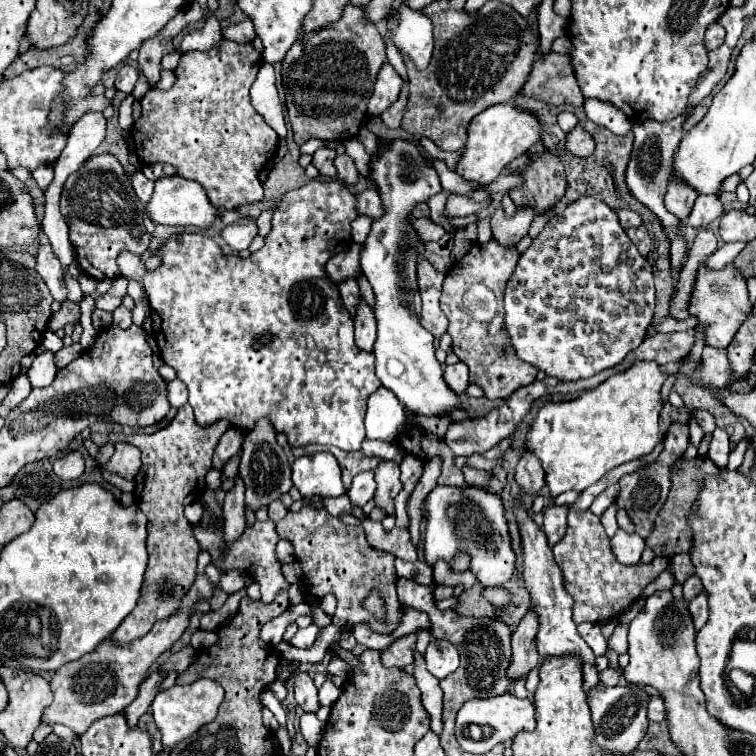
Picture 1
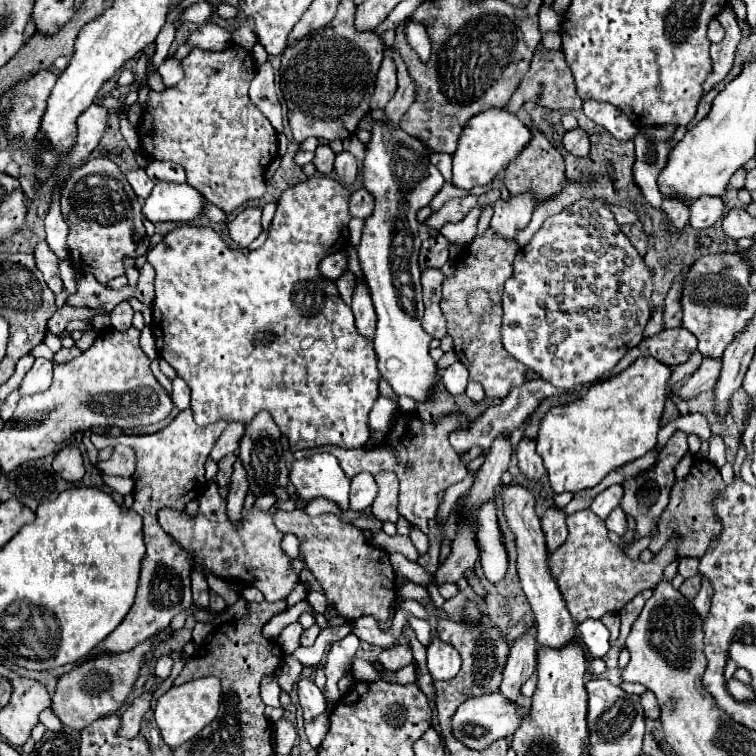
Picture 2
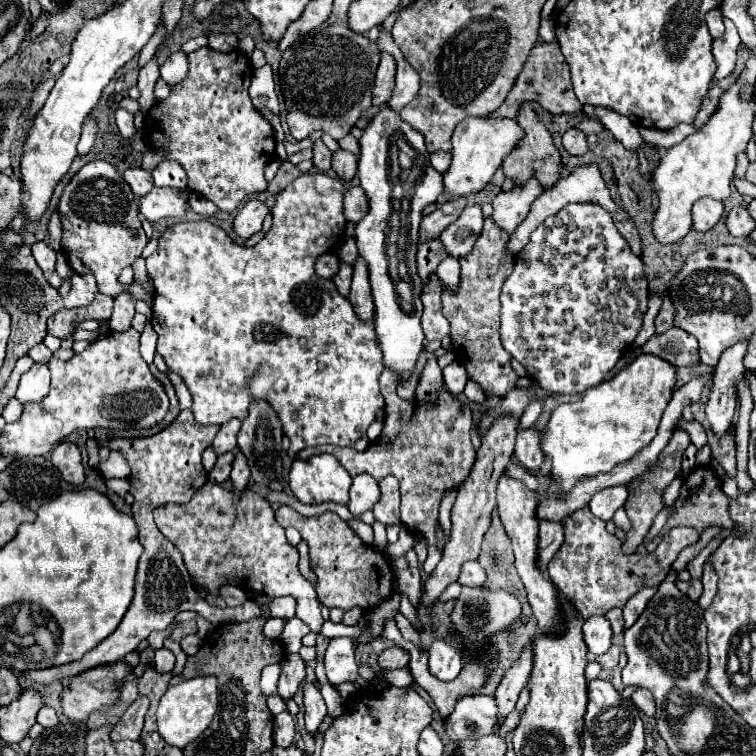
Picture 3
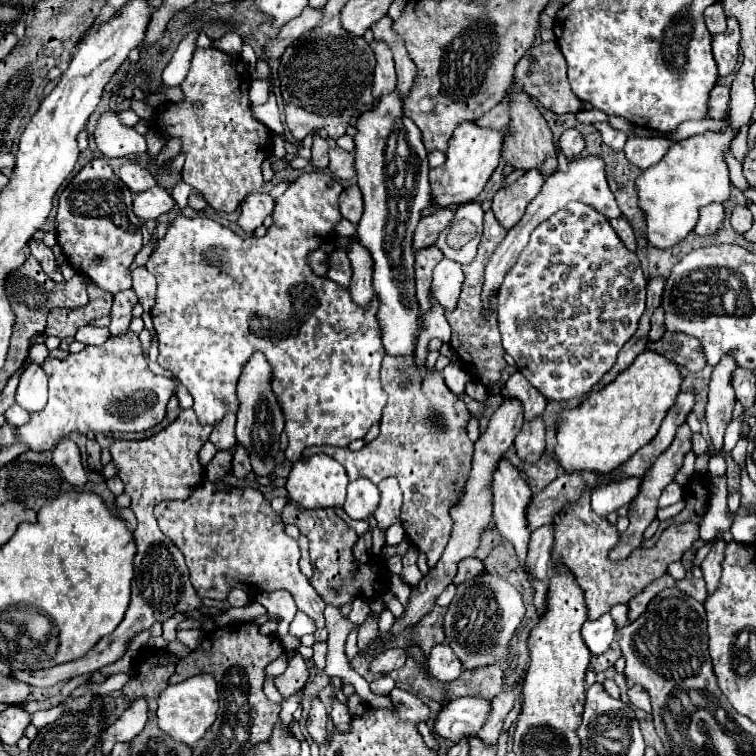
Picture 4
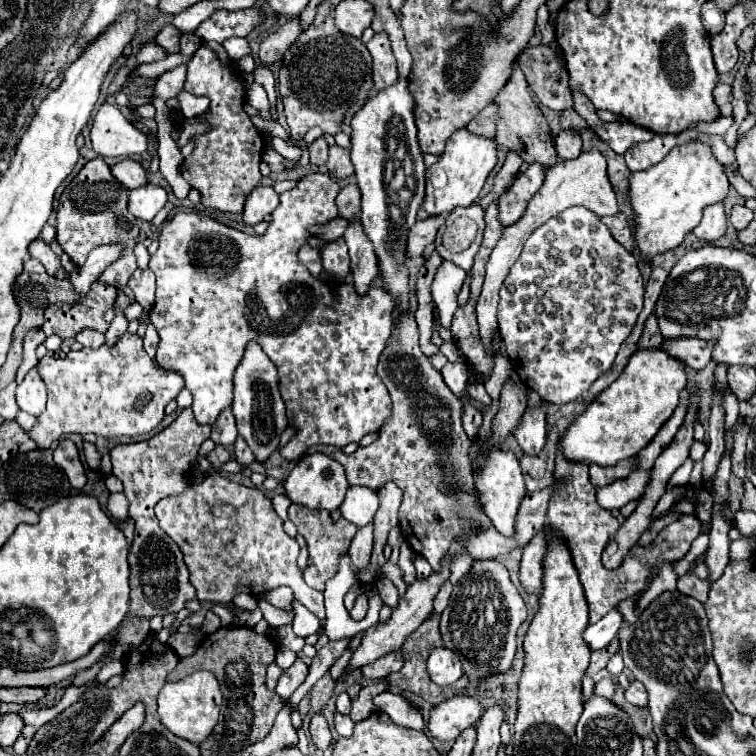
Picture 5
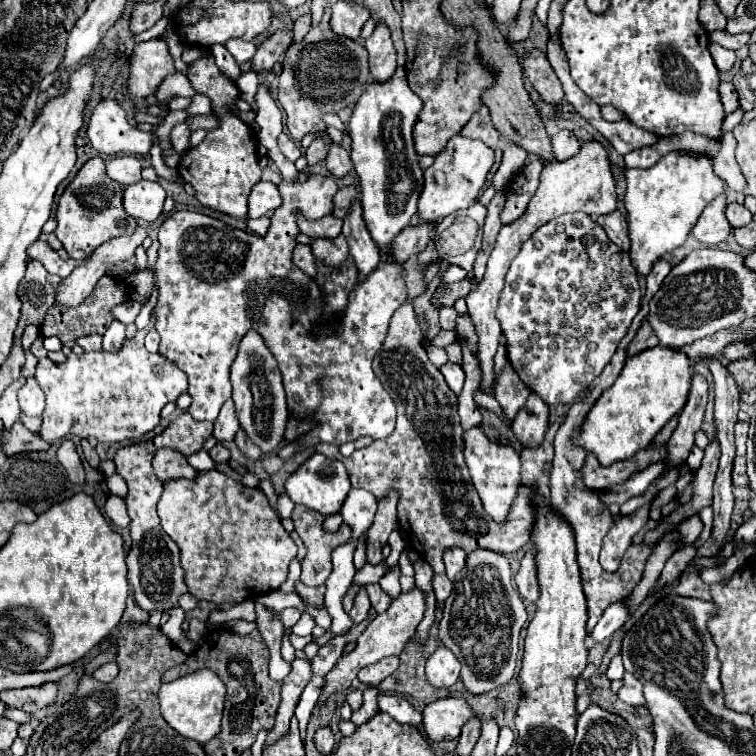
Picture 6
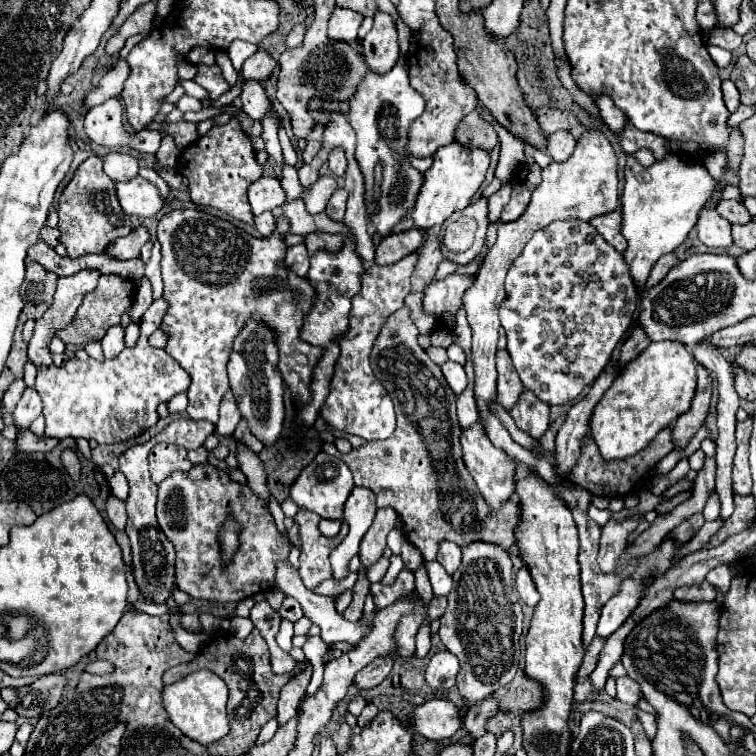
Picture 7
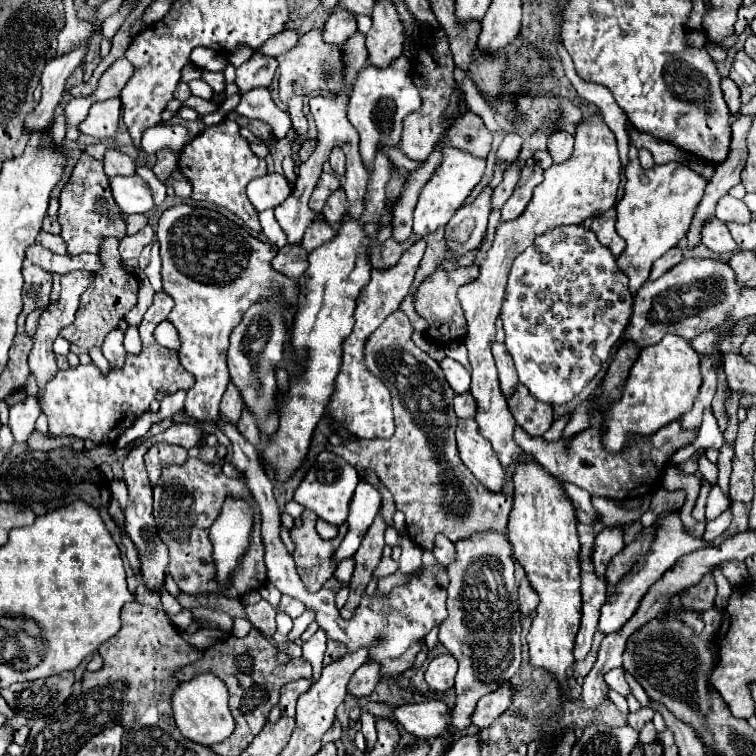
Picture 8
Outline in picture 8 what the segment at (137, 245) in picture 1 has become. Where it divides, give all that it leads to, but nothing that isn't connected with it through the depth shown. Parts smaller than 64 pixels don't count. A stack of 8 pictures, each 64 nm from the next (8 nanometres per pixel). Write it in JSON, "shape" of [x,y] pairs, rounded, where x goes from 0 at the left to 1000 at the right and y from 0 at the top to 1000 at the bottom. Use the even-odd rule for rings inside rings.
{"shape":[[[108,201],[103,209],[98,228],[79,257],[79,299],[82,299],[82,315],[90,325],[90,336],[108,336],[108,333],[130,333],[130,317],[135,312],[164,312],[167,294],[161,291],[159,275],[151,270],[143,233],[138,230],[135,217],[122,209],[116,201]]]}

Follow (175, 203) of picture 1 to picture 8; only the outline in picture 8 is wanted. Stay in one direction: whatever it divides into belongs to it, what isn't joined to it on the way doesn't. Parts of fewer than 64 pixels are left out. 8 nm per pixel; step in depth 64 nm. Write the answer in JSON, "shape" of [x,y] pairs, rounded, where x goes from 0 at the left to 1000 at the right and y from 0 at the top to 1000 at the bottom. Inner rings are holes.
{"shape":[[[183,230],[146,235],[146,251],[161,283],[193,283],[204,275],[198,249]]]}

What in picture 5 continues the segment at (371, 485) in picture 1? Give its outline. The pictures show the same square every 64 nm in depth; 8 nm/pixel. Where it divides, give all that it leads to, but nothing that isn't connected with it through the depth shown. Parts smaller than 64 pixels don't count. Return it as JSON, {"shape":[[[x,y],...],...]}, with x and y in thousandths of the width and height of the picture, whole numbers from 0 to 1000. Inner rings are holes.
{"shape":[[[460,646],[460,653],[450,669],[452,685],[466,690],[471,698],[479,698],[492,690],[500,675],[500,653],[489,651],[489,646]]]}

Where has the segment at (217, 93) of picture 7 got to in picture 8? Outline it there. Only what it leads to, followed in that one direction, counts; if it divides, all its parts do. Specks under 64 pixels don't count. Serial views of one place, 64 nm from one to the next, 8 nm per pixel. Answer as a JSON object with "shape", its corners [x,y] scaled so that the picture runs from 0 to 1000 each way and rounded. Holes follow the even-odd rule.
{"shape":[[[270,93],[267,95],[267,106],[288,124],[288,122],[294,122],[296,119],[296,98],[291,98],[291,95],[275,95],[275,93]]]}

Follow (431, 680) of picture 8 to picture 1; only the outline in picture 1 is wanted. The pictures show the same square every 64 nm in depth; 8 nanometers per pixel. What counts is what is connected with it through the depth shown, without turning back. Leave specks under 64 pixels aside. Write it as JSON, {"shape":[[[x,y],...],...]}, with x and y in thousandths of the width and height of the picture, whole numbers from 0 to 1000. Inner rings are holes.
{"shape":[[[569,844],[566,860],[563,860],[563,881],[571,894],[585,899],[598,889],[603,889],[603,884],[608,881],[606,860],[593,847]]]}

